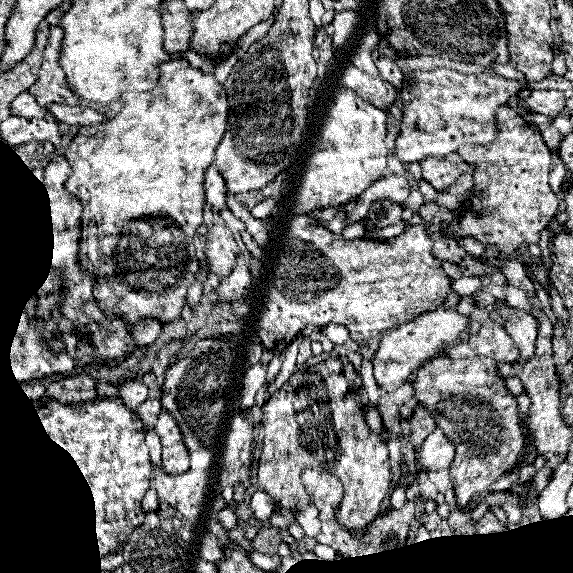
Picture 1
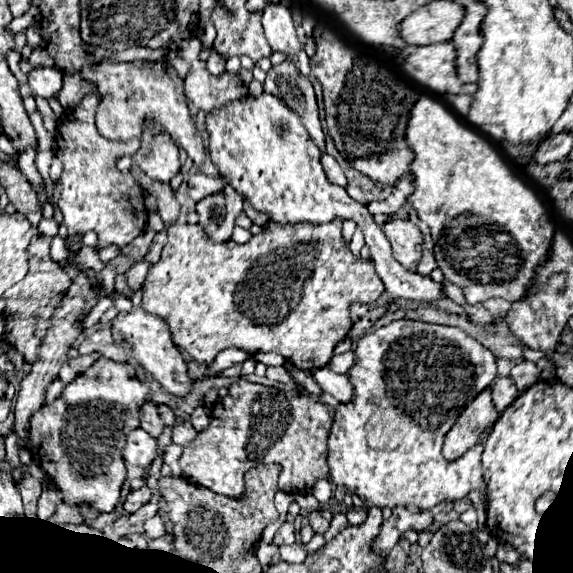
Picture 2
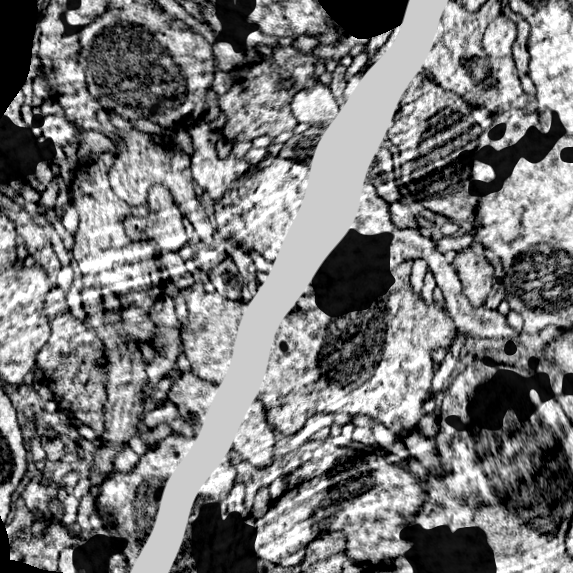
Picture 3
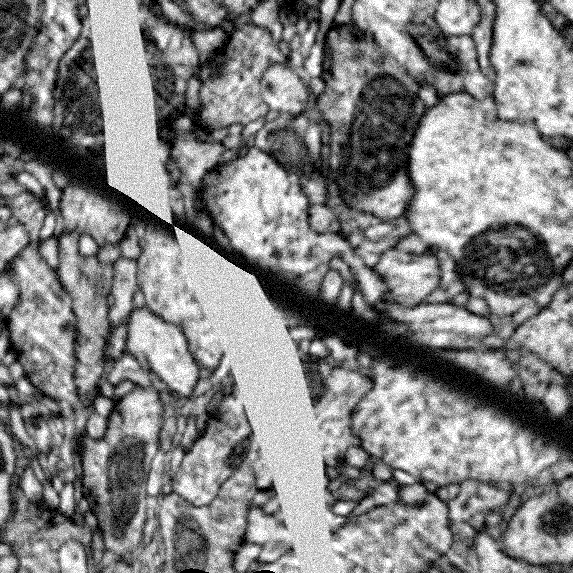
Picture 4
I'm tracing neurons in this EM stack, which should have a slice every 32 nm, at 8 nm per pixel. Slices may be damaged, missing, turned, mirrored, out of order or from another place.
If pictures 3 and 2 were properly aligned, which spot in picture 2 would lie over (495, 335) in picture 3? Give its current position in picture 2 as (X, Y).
(430, 300)

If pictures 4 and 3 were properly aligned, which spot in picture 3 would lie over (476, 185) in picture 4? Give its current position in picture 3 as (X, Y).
(527, 202)

